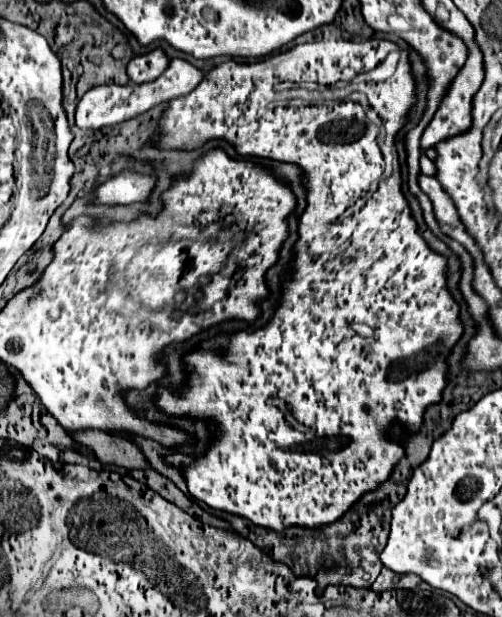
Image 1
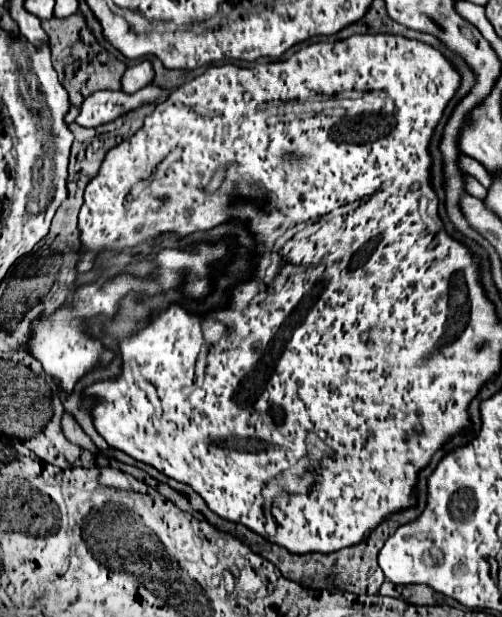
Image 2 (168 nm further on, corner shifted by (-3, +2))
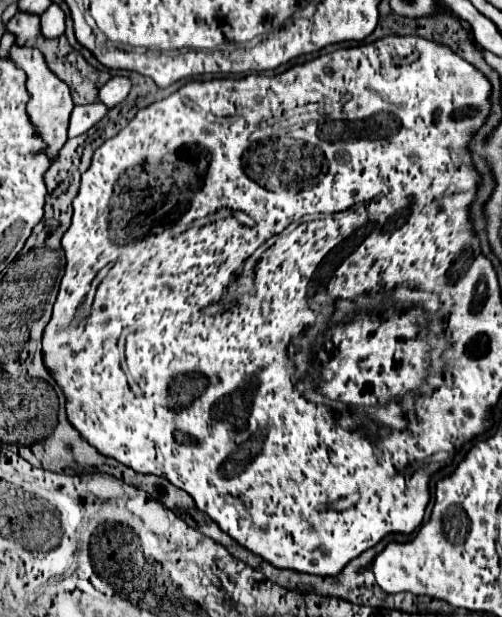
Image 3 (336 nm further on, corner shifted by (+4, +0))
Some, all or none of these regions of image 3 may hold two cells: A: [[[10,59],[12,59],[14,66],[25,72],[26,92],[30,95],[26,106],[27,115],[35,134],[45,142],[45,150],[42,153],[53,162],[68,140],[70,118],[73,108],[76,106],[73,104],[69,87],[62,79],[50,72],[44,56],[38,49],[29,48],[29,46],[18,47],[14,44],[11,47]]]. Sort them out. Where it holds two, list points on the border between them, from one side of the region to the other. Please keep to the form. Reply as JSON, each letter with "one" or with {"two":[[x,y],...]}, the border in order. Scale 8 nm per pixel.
{"A":"one"}

